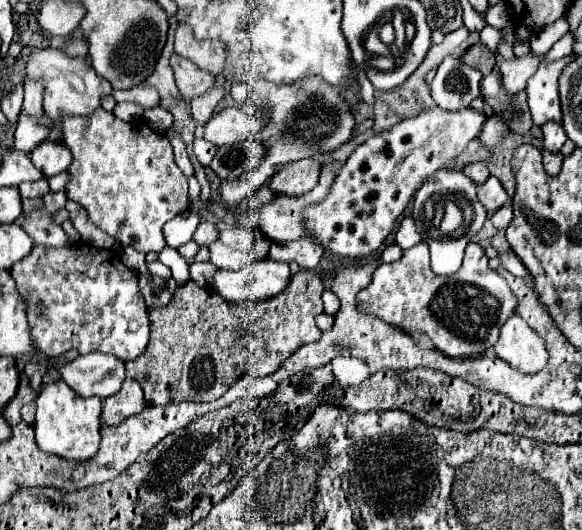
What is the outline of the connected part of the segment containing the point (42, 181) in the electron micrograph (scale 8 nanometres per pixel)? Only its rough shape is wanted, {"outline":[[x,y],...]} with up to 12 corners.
{"outline":[[45,176],[21,182],[17,188],[23,198],[43,198],[49,192]]}

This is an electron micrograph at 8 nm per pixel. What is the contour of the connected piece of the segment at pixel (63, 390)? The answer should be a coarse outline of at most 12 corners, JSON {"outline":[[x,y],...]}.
{"outline":[[57,380],[37,396],[37,446],[83,462],[101,442],[101,398]]}

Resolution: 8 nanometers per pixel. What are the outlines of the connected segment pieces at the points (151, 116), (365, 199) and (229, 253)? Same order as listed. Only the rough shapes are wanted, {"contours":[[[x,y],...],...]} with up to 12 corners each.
{"contours":[[[165,108],[143,110],[155,132],[167,132],[173,116]],[[421,110],[359,144],[305,210],[325,254],[357,260],[483,130]],[[219,238],[209,256],[217,268],[243,268],[251,260]]]}

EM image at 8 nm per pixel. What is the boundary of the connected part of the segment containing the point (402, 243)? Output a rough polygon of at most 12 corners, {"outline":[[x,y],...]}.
{"outline":[[405,216],[395,232],[401,250],[419,244],[421,234],[413,216]]}

